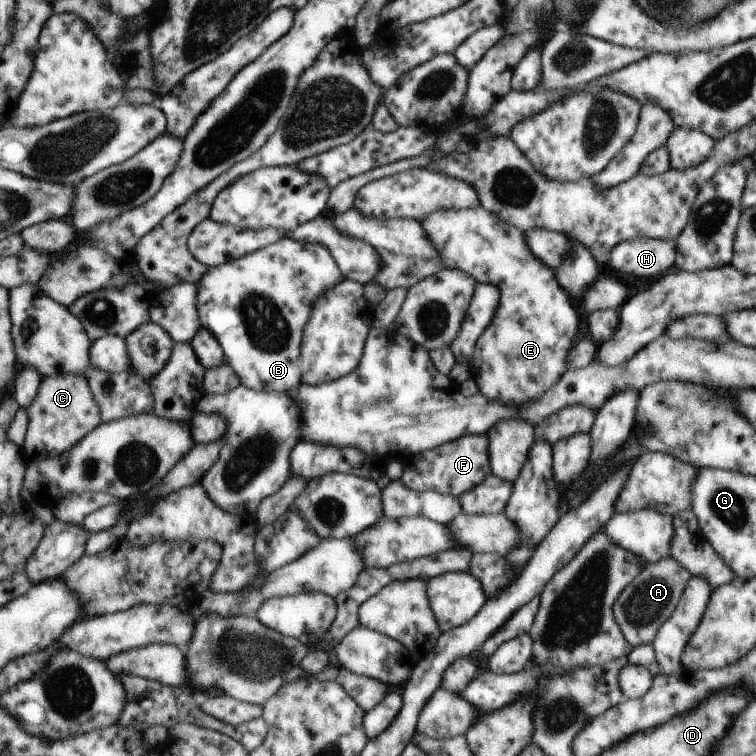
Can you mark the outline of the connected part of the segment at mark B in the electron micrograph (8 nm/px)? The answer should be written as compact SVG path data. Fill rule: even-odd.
M288 237L247 254L225 265L210 266L198 286L197 309L201 326L210 330L222 346L225 362L240 378L240 385L255 391L290 392L301 384L300 349L304 328L313 316L314 302L336 288L344 280L341 268L322 245L296 242Z

